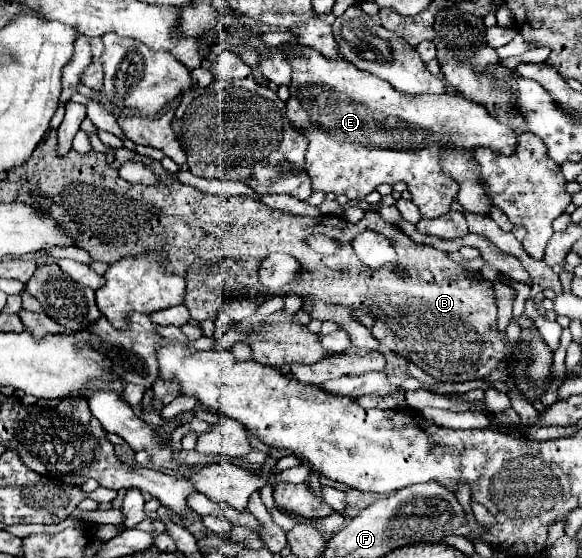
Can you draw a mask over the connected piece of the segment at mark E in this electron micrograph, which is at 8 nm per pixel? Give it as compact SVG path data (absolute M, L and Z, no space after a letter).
M290 43L290 46L296 48L296 56L286 56L294 68L290 100L286 102L286 118L290 120L292 128L304 130L302 134L308 140L304 170L312 180L314 192L332 192L336 196L344 194L350 200L362 200L366 194L376 190L378 184L406 182L412 202L418 206L422 218L438 218L450 210L454 194L458 192L458 186L454 186L454 182L450 182L450 178L446 178L438 166L442 130L446 130L446 134L454 134L454 142L458 142L458 146L486 146L498 154L514 154L516 150L514 130L494 120L482 104L452 94L442 94L442 98L406 98L406 94L398 94L386 80L370 72L362 72L350 62L326 58L320 52L300 44Z

